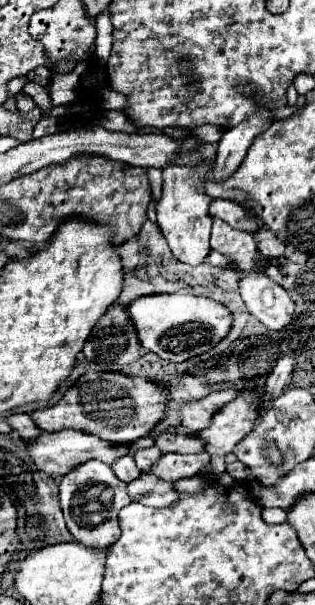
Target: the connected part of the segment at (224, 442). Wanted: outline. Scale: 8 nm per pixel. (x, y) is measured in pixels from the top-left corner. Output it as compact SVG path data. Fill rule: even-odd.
M246 394L228 402L218 414L212 416L210 426L196 434L198 438L202 438L202 442L206 442L204 450L212 456L212 466L216 470L226 470L224 454L232 452L232 448L254 428L256 418L258 396Z

